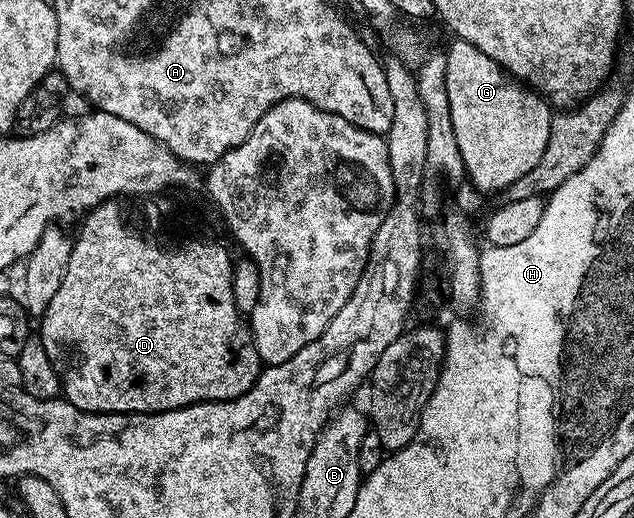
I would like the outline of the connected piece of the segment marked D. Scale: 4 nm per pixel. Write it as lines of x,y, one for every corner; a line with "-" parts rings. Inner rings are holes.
111,202
91,209
82,220
83,229
79,232
79,241
77,238
71,245
71,257
61,278
61,288
37,324
38,339
43,341
45,354
49,354
49,362
53,362
57,370
61,392
67,401
83,412
168,412
174,408
187,408
190,404
236,400
248,392
257,382
261,361
248,321
234,304
234,294
228,287
228,264
223,252
217,247
204,246
201,242
192,242
192,246
183,246
177,252
160,251
155,244
140,239
126,229
121,222
121,214
115,212

